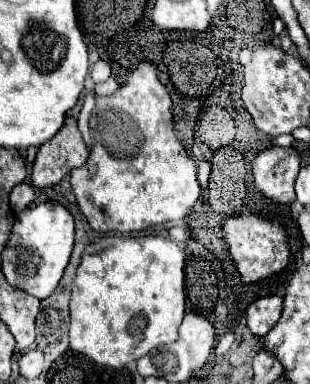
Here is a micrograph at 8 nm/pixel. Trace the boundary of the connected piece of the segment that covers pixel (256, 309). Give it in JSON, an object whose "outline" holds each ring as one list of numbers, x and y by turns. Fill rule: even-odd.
{"outline":[[264,296,252,302,246,310,248,328,254,336,264,336,268,330,274,328,282,314,282,298,280,296]]}

